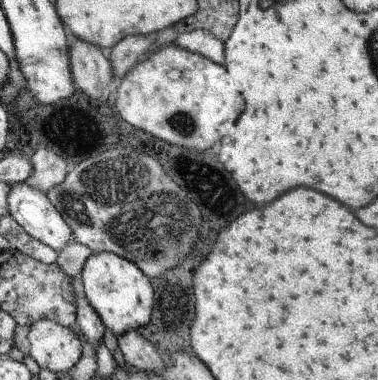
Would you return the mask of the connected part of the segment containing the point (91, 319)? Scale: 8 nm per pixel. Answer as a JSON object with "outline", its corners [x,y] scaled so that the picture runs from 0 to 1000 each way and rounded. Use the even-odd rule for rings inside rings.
{"outline":[[[214,726],[193,729],[190,745],[193,766],[204,771],[206,850],[212,850],[212,866],[217,866],[225,889],[238,908],[246,908],[251,921],[257,903],[270,897],[278,855],[228,782]]]}

